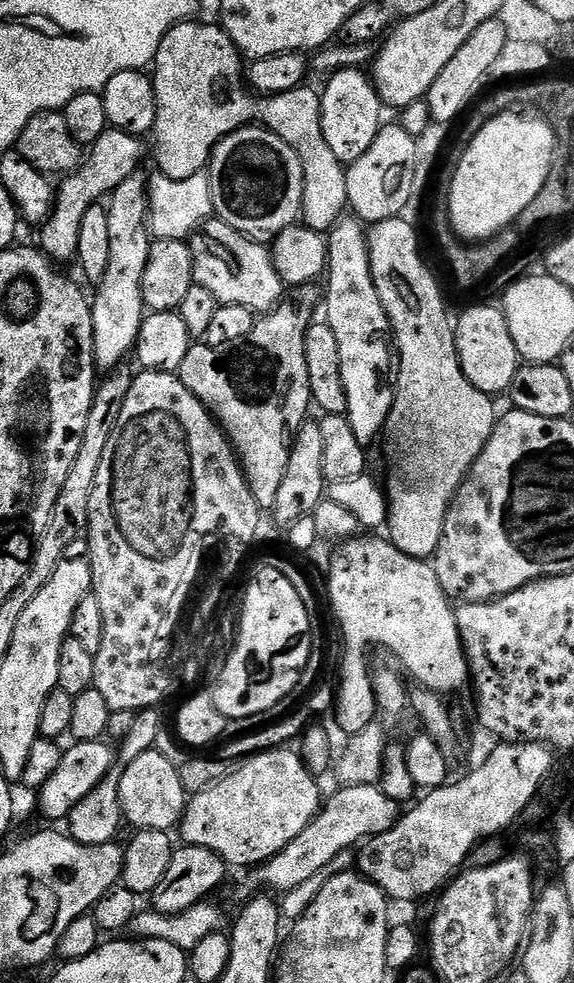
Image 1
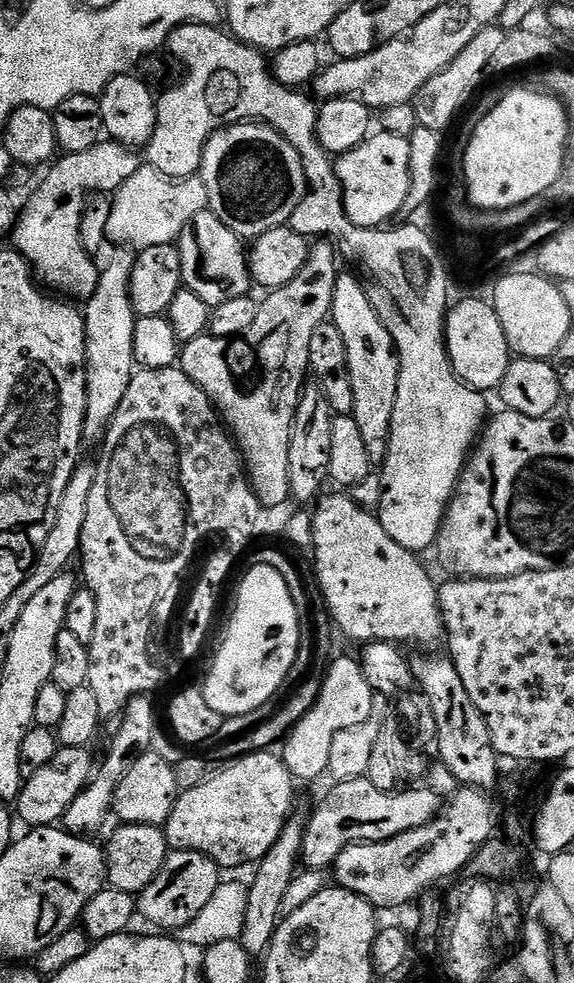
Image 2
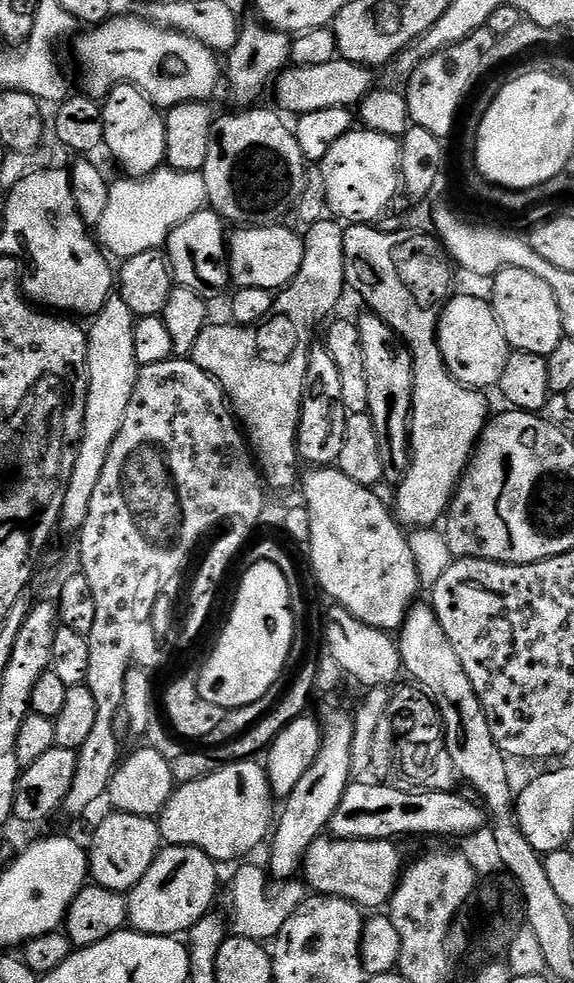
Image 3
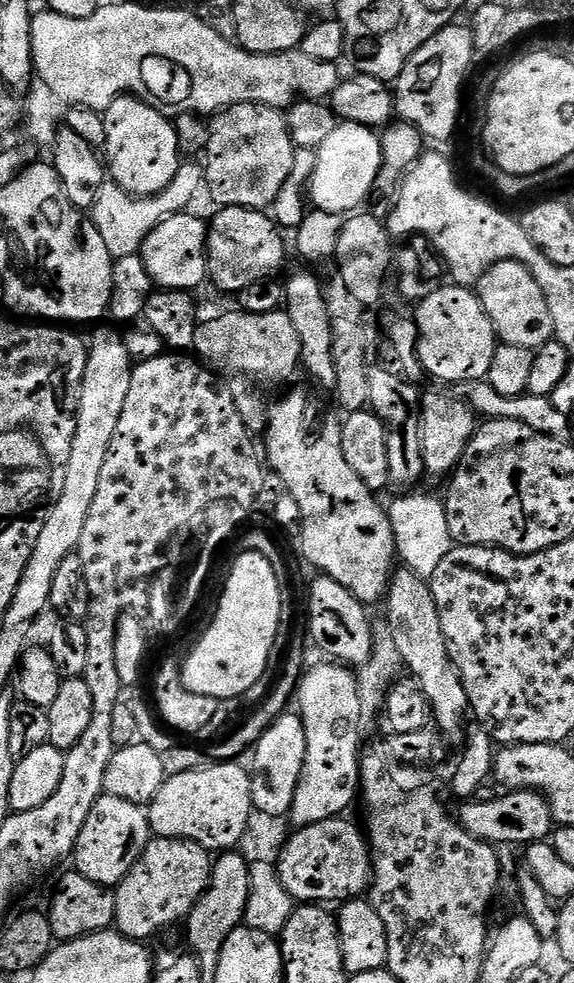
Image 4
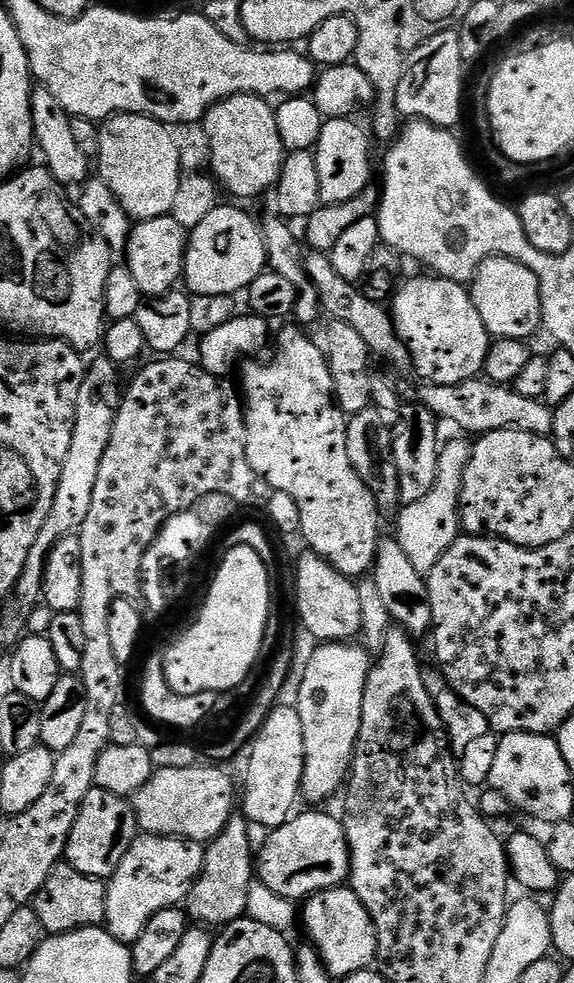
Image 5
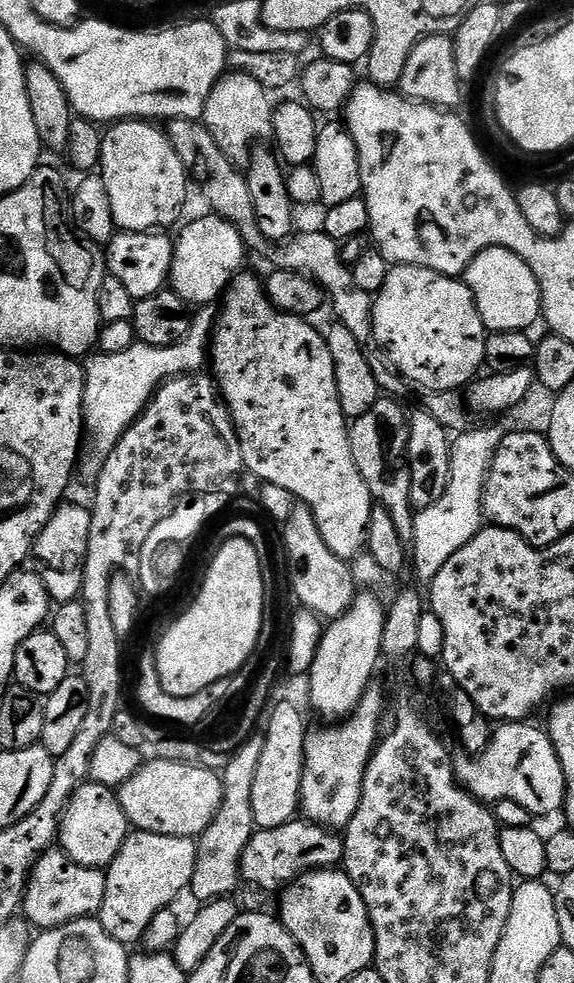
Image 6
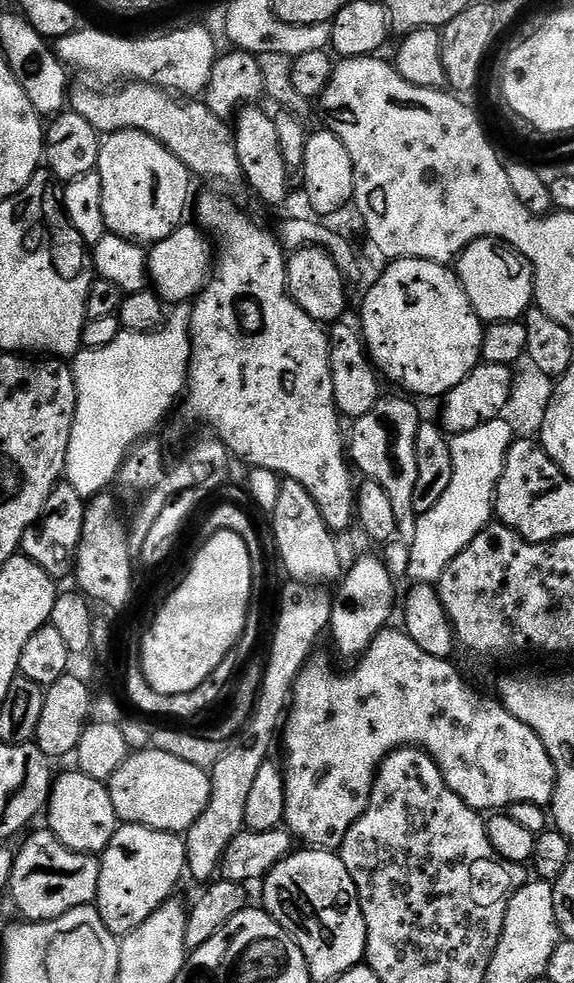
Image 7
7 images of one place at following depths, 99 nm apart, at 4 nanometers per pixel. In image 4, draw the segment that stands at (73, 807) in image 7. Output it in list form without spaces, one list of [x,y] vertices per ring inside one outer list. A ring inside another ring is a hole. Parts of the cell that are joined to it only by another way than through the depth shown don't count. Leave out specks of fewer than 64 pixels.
[[[107,794],[100,796],[98,802],[94,802],[94,810],[90,810],[90,818],[86,818],[86,826],[82,826],[82,834],[78,834],[75,871],[90,878],[90,882],[98,882],[103,888],[115,889],[126,874],[130,874],[134,862],[138,862],[142,850],[146,850],[153,836],[147,807],[126,802],[126,798],[114,798]]]

